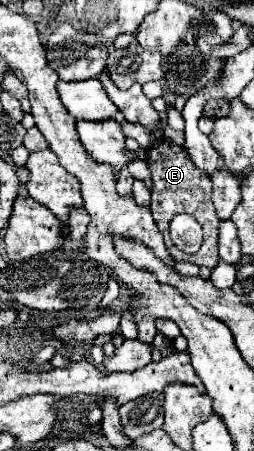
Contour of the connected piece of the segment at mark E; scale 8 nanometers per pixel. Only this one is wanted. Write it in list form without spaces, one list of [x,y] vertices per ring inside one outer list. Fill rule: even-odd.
[[[159,139],[149,147],[147,167],[151,171],[151,181],[153,181],[153,187],[151,187],[151,193],[153,193],[151,195],[151,213],[153,213],[153,219],[155,219],[157,227],[161,229],[161,233],[165,237],[167,251],[173,255],[175,261],[189,261],[189,263],[195,263],[195,265],[205,265],[209,269],[215,267],[217,261],[219,261],[219,255],[217,255],[219,217],[217,217],[215,207],[211,203],[211,179],[209,179],[209,175],[203,173],[201,169],[197,169],[195,163],[191,161],[191,157],[187,155],[187,151],[181,145],[171,143],[169,139]],[[177,213],[193,215],[199,221],[199,225],[203,227],[203,247],[193,255],[183,253],[169,239],[169,221]]]

